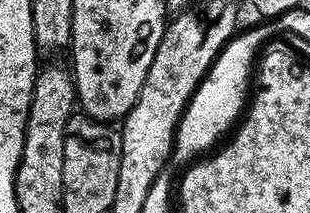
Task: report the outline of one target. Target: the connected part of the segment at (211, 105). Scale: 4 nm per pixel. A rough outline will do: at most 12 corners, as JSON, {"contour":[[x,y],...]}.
{"contour":[[261,30],[224,45],[179,120],[170,163],[200,157],[245,108]]}

